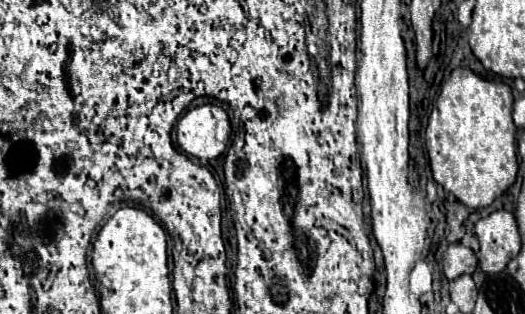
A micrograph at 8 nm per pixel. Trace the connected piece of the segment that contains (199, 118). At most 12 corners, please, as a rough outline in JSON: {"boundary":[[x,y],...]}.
{"boundary":[[188,110],[176,126],[180,150],[208,165],[227,149],[228,114]]}

